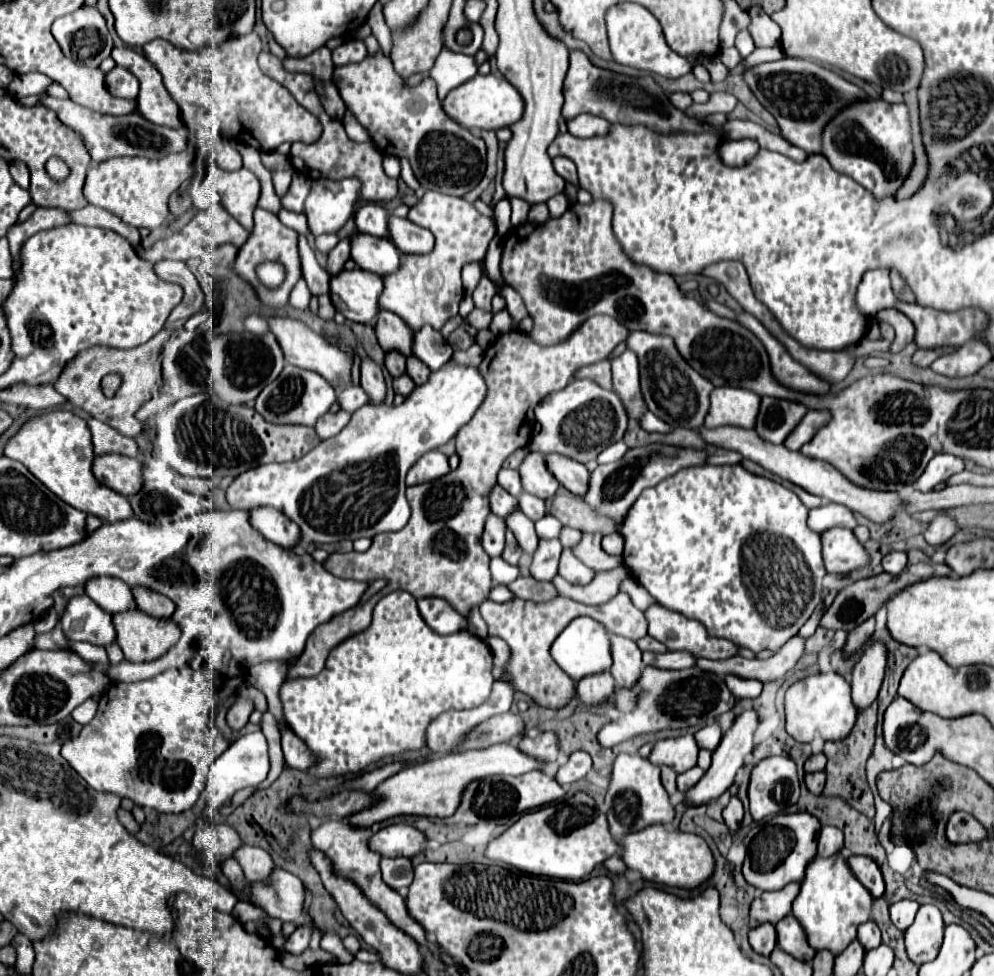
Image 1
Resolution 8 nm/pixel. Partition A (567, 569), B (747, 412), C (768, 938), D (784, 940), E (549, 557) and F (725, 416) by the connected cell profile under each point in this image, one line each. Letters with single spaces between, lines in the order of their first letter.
A
B F
C
D
E

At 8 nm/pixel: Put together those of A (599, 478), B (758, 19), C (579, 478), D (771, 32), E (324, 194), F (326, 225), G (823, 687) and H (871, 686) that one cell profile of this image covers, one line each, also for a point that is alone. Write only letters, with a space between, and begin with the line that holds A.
A
B D
C
E F
G
H

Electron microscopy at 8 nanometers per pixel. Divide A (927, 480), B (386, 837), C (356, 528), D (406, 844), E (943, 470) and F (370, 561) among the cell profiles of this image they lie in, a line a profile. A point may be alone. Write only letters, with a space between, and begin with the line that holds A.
A E
B D
C
F

